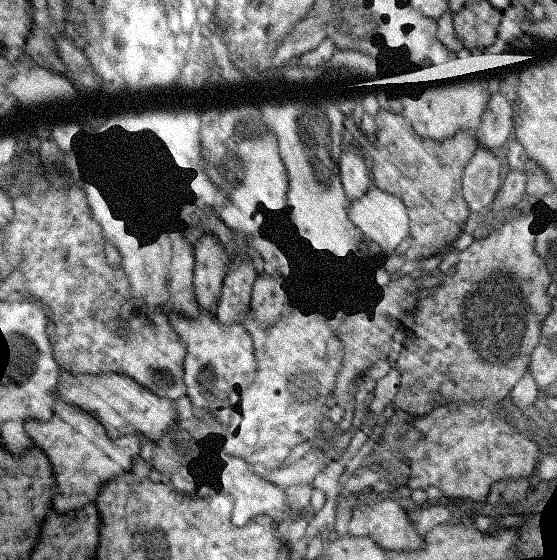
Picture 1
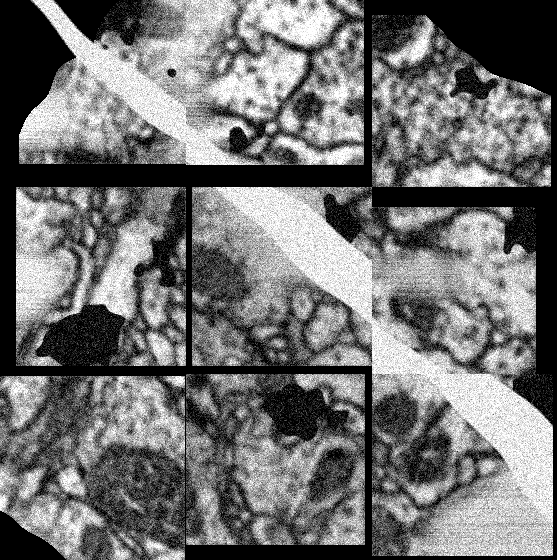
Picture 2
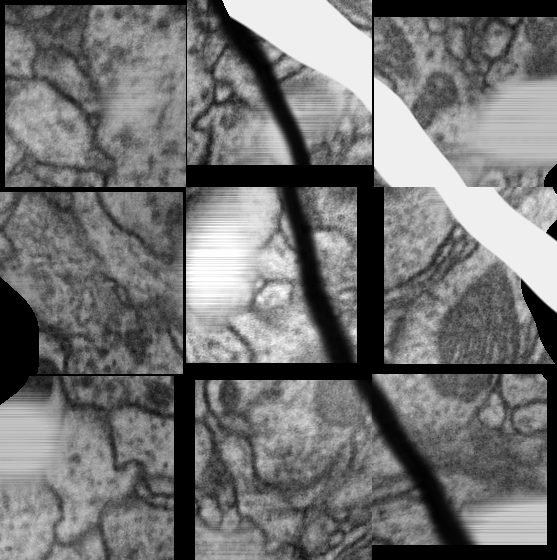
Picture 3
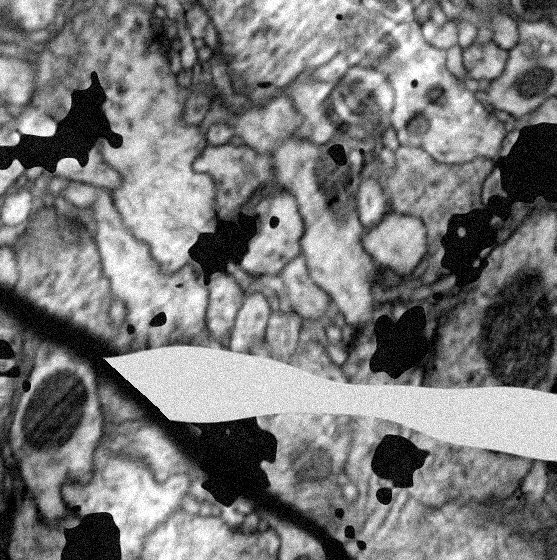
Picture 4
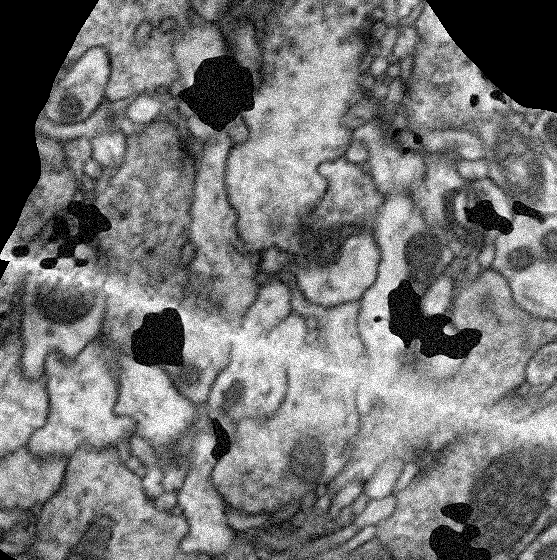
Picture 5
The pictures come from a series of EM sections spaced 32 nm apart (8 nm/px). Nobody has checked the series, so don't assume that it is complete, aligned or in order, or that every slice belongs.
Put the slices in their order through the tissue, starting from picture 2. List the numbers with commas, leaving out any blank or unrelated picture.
2, 3, 5, 4, 1

